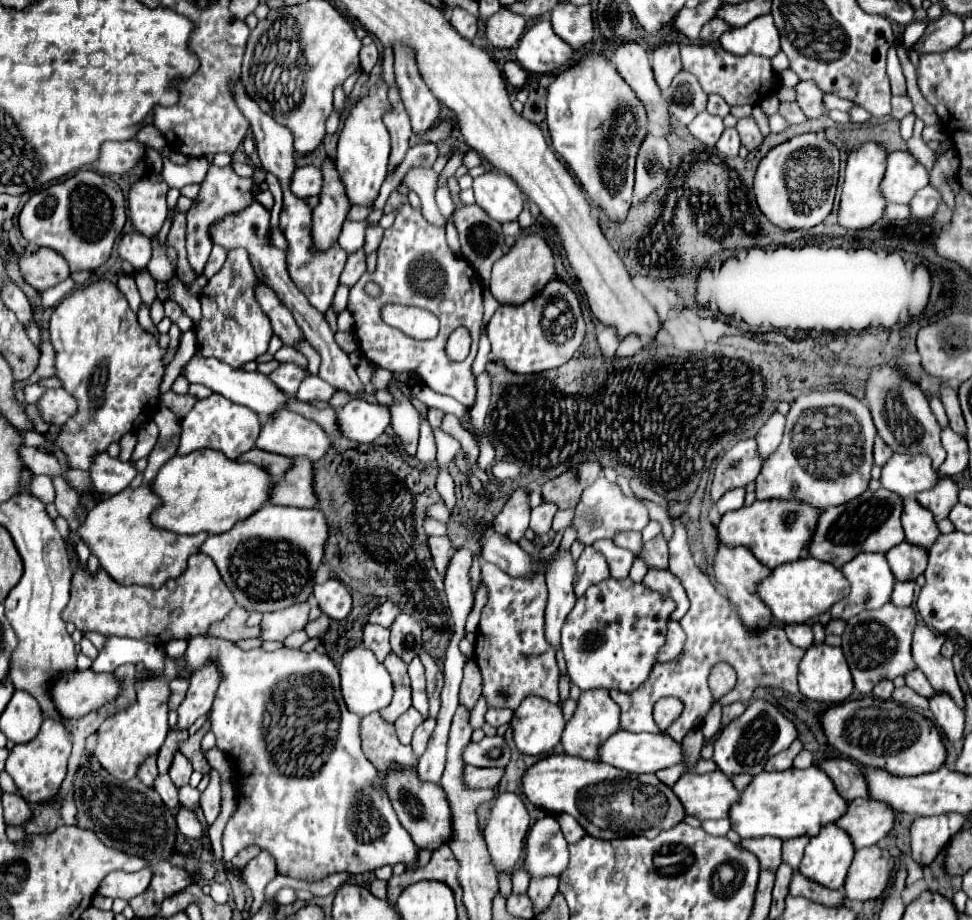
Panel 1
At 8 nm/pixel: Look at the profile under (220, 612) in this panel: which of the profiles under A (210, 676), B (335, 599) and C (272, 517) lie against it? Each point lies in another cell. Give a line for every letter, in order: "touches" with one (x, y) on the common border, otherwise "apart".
A: apart
B: apart
C: touches (220, 575)

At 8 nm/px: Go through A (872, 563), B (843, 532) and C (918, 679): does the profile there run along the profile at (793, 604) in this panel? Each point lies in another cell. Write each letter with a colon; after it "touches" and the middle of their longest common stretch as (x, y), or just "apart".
A: touches (848, 590)
B: touches (822, 560)
C: apart

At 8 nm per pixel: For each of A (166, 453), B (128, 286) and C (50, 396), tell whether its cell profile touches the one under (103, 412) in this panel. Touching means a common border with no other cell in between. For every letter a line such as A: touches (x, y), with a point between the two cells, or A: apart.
A: touches (155, 411)
B: touches (124, 297)
C: touches (75, 402)

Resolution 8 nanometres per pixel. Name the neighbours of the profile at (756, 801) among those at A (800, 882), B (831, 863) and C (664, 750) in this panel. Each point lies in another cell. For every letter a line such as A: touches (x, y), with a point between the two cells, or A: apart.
A: apart
B: touches (821, 828)
C: apart

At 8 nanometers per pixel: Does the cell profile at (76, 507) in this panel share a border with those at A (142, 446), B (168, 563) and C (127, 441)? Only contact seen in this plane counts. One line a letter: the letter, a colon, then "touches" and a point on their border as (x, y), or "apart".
A: apart
B: touches (86, 514)
C: apart

